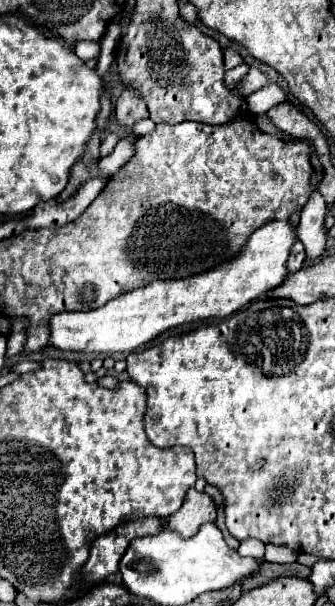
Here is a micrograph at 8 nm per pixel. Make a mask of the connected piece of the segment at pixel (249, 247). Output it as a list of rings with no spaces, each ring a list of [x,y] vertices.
[[[268,220],[248,236],[236,258],[220,264],[218,268],[180,280],[156,280],[90,312],[62,312],[58,316],[52,316],[50,344],[60,350],[72,352],[132,352],[156,338],[160,332],[184,322],[226,318],[246,306],[250,300],[264,296],[264,292],[276,288],[276,284],[284,280],[286,262],[296,240],[296,224],[292,224],[290,220]]]

